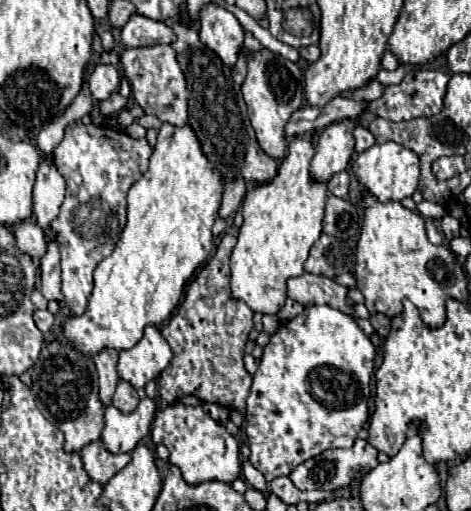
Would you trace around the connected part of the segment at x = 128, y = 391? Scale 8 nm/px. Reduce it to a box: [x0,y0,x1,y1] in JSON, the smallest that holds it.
[113,381,139,413]

